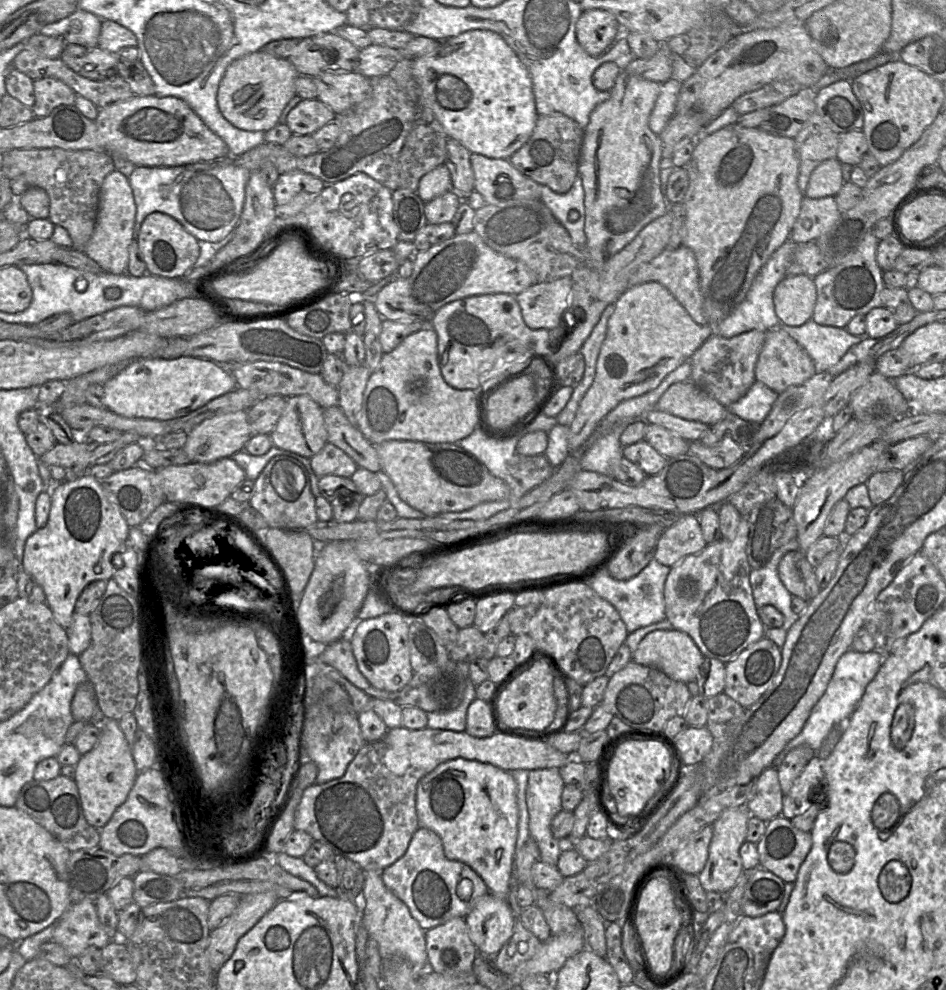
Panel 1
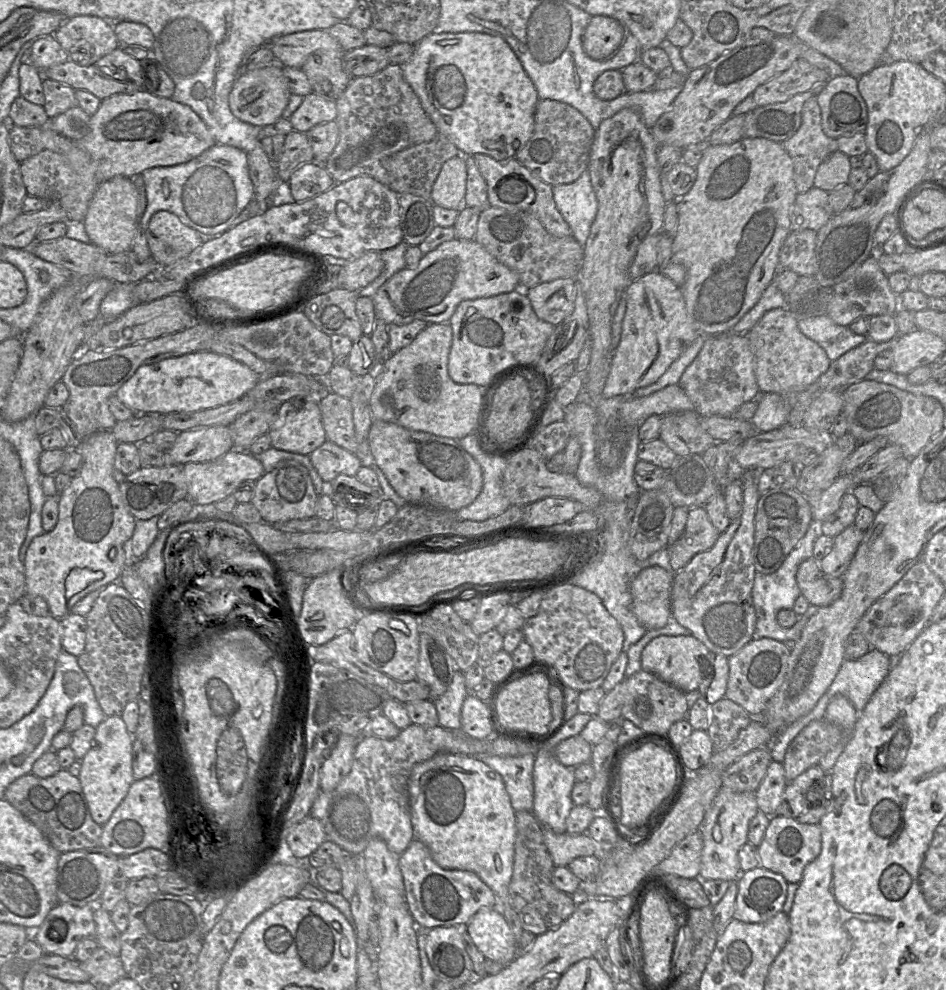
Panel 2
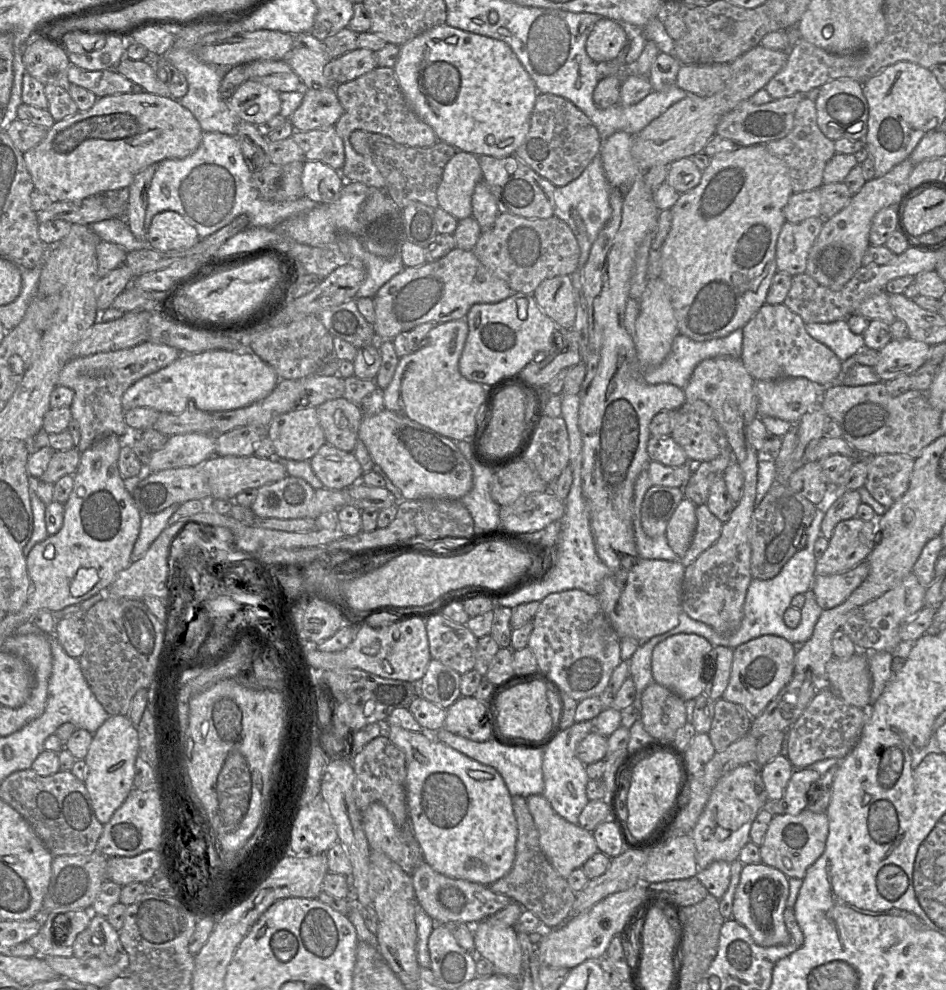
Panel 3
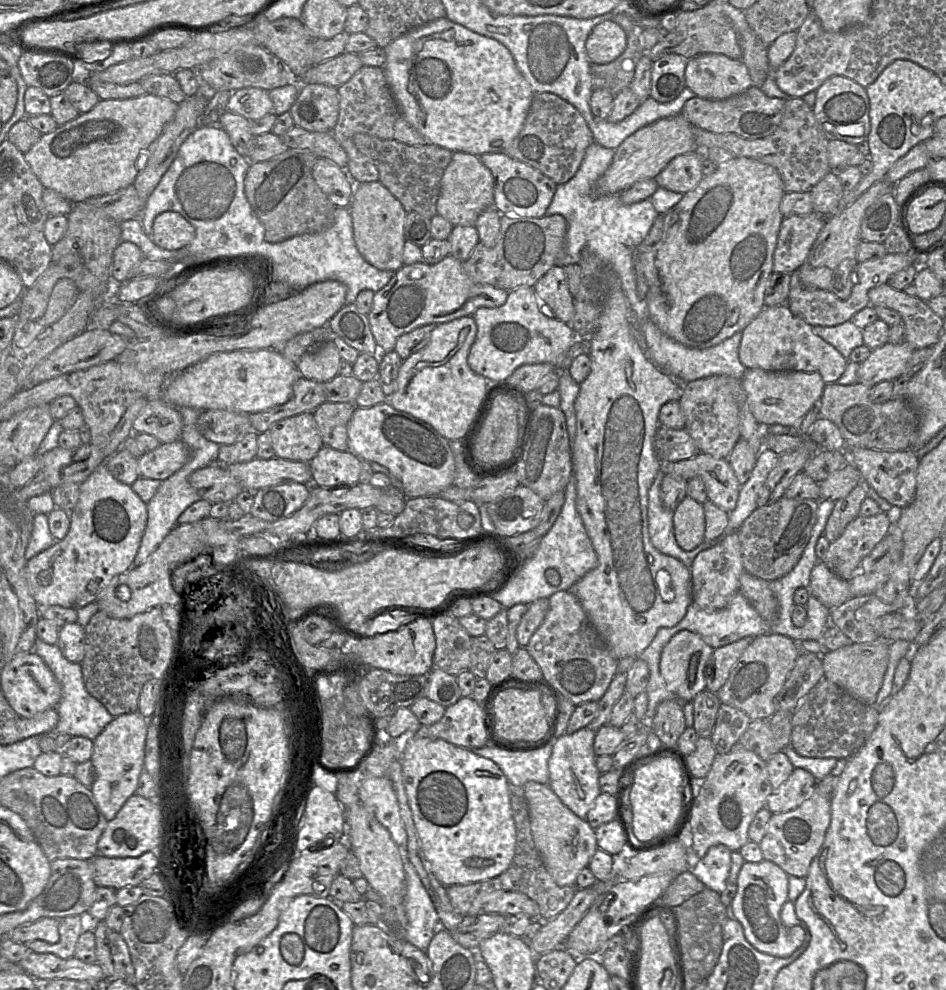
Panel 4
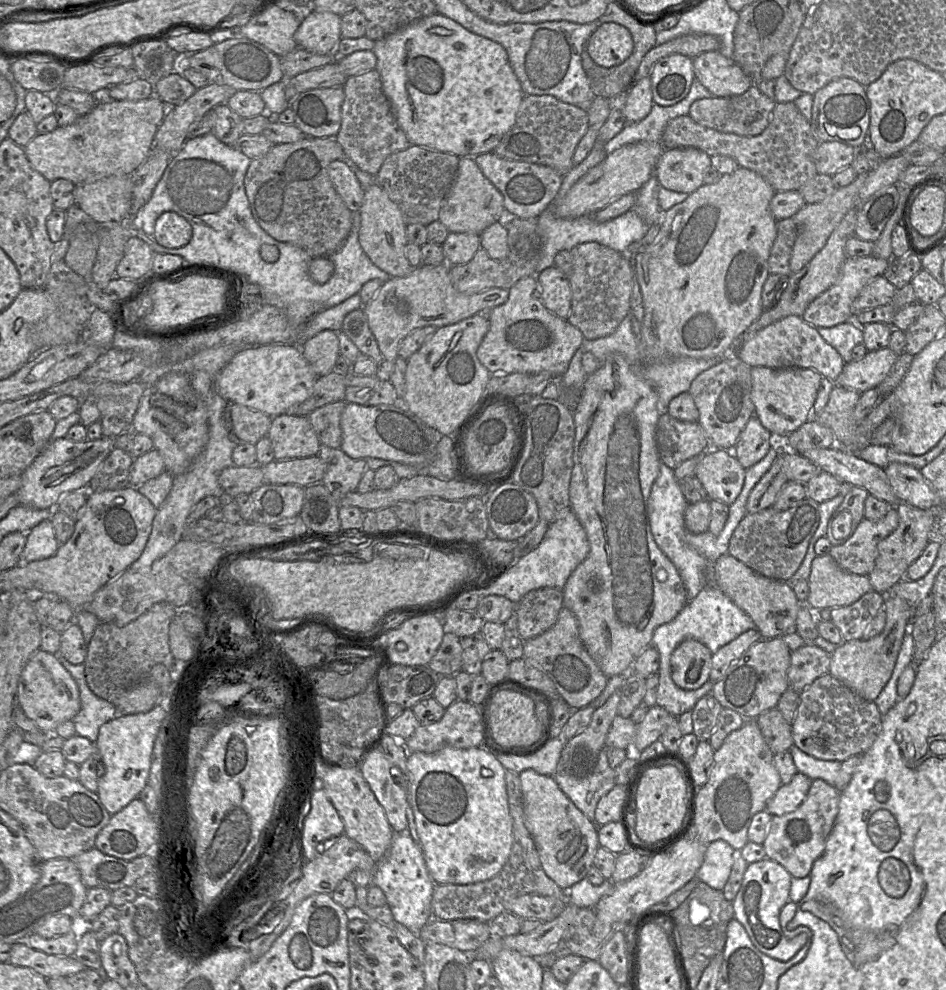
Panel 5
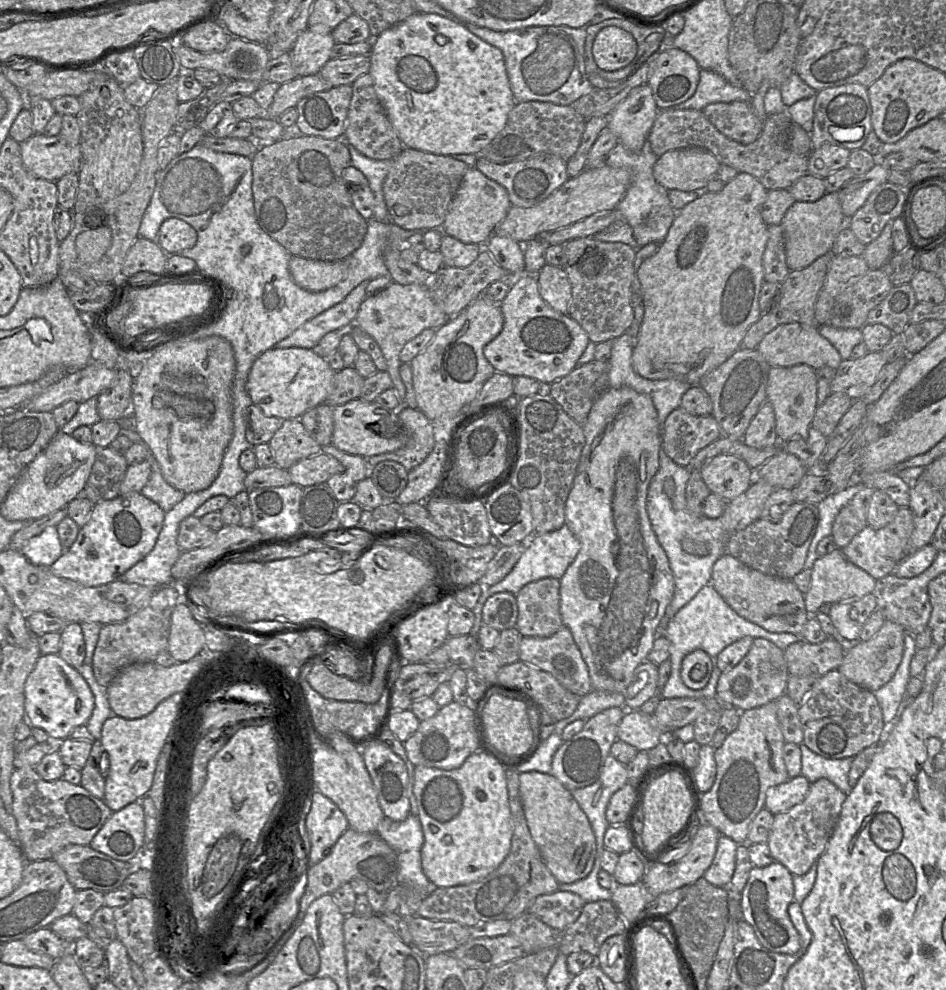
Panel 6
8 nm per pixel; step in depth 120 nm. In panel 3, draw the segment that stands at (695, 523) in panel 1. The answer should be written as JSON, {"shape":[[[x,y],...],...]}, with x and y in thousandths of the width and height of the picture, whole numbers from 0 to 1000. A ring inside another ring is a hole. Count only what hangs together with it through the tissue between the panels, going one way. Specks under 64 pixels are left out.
{"shape":[[[746,509],[736,512],[737,532],[729,553],[719,564],[727,573],[745,556],[751,554],[762,541],[765,528],[753,519]]]}

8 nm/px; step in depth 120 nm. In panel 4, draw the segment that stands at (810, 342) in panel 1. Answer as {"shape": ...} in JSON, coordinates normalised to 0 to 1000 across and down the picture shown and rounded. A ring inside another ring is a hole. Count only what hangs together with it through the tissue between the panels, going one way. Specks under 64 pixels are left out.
{"shape":[[[900,324],[881,330],[858,330],[862,338],[879,348],[894,364],[903,353],[913,348],[911,333]]]}

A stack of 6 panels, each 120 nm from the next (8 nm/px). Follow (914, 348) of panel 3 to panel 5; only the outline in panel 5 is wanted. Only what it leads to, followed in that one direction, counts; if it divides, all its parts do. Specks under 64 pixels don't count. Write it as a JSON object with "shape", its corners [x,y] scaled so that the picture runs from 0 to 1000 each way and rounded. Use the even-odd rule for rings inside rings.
{"shape":[[[940,351],[918,356],[910,364],[894,367],[883,387],[908,397],[927,392],[949,361]]]}

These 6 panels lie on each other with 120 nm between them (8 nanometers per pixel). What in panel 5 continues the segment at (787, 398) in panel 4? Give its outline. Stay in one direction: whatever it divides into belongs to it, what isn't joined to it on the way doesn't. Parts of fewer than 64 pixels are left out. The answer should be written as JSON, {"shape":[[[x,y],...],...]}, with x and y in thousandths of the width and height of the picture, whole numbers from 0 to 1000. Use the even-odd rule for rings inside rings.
{"shape":[[[795,371],[794,372],[794,403],[797,408],[797,420],[799,420],[802,425],[804,426],[805,430],[811,433],[818,441],[819,443],[829,443],[832,441],[835,437],[838,437],[841,435],[848,428],[853,426],[854,424],[863,424],[857,423],[858,419],[858,411],[862,406],[865,393],[867,391],[869,380],[859,373],[853,373],[853,372],[826,372],[826,373],[816,373],[812,371]]]}

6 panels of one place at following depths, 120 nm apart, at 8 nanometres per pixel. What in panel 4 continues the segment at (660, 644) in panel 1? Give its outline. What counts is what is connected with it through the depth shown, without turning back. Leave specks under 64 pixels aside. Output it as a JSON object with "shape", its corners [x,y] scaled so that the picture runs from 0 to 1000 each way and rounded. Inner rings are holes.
{"shape":[[[727,636],[714,640],[701,655],[698,665],[698,680],[705,696],[719,708],[732,709],[737,701],[746,696],[744,676],[754,657],[738,640]]]}

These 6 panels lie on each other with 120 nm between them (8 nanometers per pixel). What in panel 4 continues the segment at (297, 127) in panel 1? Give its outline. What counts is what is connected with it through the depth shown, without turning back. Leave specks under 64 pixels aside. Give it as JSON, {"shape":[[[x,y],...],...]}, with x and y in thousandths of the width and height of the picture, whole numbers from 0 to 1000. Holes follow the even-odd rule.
{"shape":[[[336,84],[318,86],[307,114],[313,127],[330,133],[351,133],[358,118],[356,89]]]}

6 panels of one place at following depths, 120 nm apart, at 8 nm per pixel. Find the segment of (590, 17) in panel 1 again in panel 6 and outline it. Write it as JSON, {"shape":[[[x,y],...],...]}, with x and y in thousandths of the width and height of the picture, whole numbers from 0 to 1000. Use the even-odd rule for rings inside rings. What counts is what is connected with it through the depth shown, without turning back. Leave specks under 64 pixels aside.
{"shape":[[[642,26],[627,42],[626,55],[631,67],[638,72],[651,72],[666,65],[673,55],[673,43],[665,32]]]}

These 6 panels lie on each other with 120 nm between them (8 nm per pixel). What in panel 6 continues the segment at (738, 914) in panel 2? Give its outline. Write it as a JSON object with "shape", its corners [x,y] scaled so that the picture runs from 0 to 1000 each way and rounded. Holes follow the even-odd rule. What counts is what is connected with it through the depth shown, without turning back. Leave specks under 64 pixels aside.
{"shape":[[[818,870],[812,875],[794,878],[783,901],[784,928],[795,935],[804,955],[816,962],[838,965],[847,958],[846,944],[833,923],[838,910],[838,884],[829,874]]]}

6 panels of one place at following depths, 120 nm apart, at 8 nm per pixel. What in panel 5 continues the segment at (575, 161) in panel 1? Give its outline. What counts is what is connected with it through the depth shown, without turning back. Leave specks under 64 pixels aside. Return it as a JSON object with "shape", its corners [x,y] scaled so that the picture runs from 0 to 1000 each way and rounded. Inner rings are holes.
{"shape":[[[555,96],[543,127],[520,154],[537,162],[579,168],[596,178],[606,169],[606,157],[621,129],[621,110],[597,104],[582,96]]]}

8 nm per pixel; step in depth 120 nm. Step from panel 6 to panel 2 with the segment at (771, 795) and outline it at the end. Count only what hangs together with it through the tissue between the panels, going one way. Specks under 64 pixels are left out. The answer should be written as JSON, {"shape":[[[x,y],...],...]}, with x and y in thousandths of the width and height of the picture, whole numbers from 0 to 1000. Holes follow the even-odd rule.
{"shape":[[[864,772],[853,777],[838,789],[833,790],[827,803],[821,823],[842,827],[849,821],[857,818],[852,816],[852,797],[860,788],[872,787],[873,782],[874,780]]]}

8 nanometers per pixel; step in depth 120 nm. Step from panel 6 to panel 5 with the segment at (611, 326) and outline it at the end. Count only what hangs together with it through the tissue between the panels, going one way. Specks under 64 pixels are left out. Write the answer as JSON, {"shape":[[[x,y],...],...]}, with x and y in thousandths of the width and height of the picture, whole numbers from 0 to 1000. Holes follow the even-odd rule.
{"shape":[[[630,244],[614,245],[603,253],[606,271],[600,282],[605,294],[599,324],[611,331],[621,343],[647,337],[666,316],[668,271],[654,255]]]}

